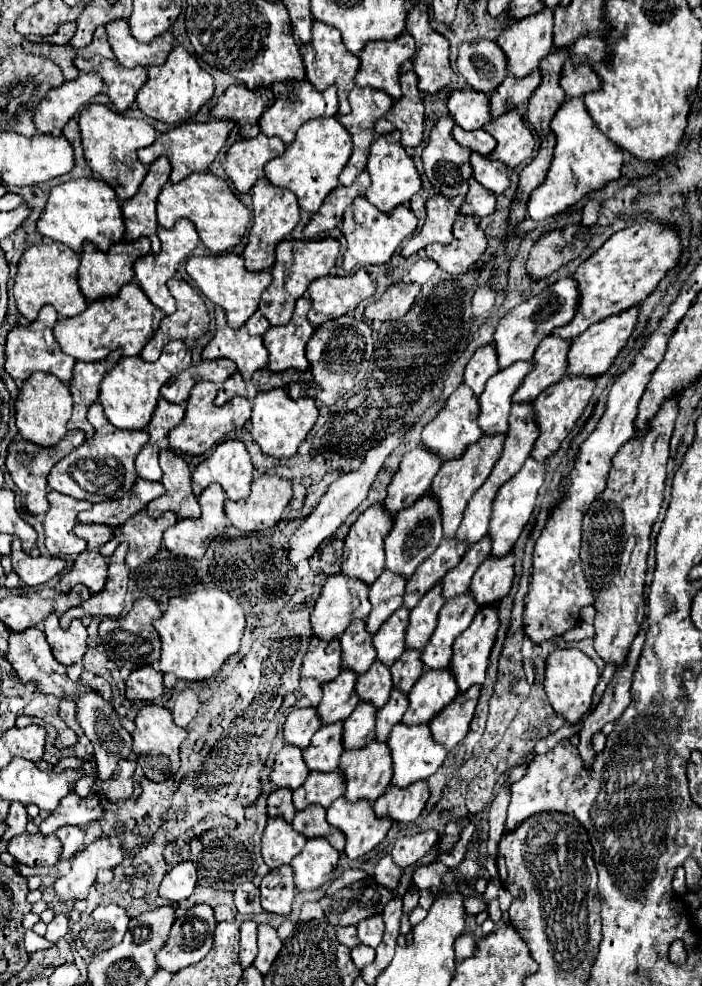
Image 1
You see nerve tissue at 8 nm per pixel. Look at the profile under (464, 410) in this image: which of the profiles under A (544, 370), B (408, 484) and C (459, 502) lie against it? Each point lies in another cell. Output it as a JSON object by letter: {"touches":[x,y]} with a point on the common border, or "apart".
{"A":"apart","B":{"touches":[432,453]},"C":{"touches":[464,451]}}

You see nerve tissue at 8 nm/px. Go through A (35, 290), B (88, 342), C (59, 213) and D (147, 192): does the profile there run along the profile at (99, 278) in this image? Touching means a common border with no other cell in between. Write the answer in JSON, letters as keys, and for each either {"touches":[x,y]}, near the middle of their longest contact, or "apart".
{"A":{"touches":[77,280]},"B":{"touches":[112,296]},"C":{"touches":[97,247]},"D":{"touches":[137,239]}}

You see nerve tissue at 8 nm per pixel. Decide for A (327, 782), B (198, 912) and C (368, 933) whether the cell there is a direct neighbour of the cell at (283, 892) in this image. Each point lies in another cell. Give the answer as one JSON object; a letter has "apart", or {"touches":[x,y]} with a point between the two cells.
{"A":"apart","B":"apart","C":"apart"}

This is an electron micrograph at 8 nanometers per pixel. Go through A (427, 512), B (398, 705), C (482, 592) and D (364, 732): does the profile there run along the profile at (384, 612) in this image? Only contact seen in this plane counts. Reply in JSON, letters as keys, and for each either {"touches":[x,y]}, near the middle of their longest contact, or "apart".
{"A":{"touches":[397,574]},"B":"apart","C":"apart","D":"apart"}

